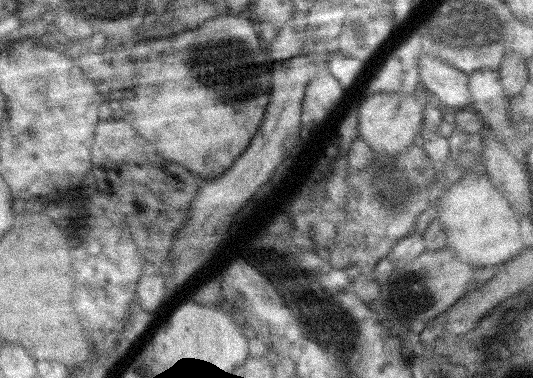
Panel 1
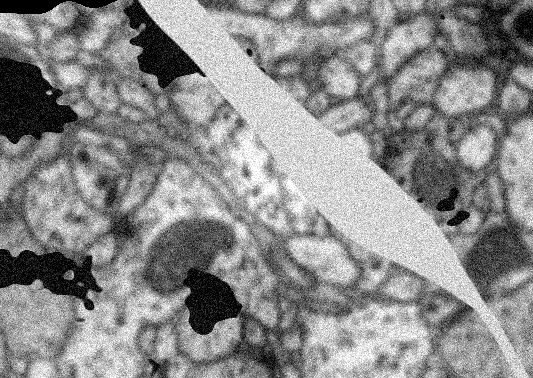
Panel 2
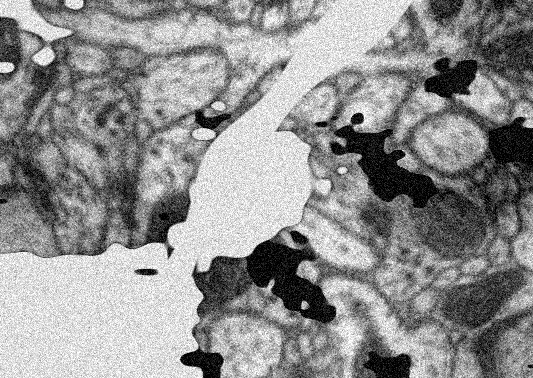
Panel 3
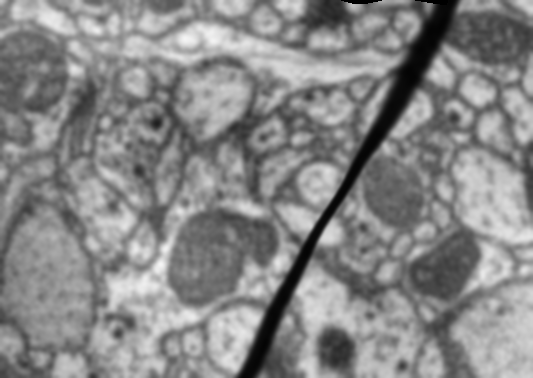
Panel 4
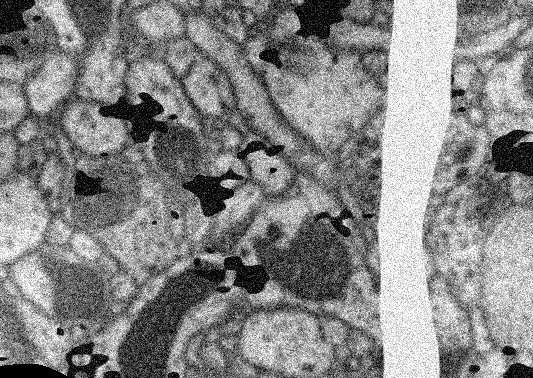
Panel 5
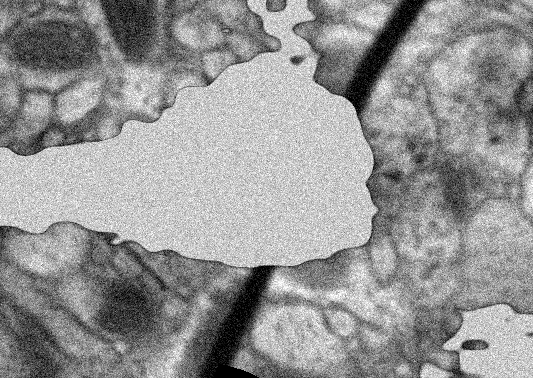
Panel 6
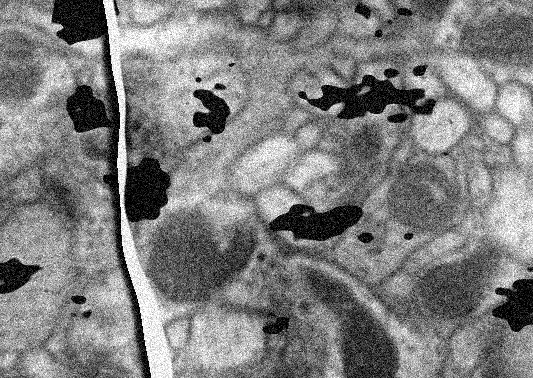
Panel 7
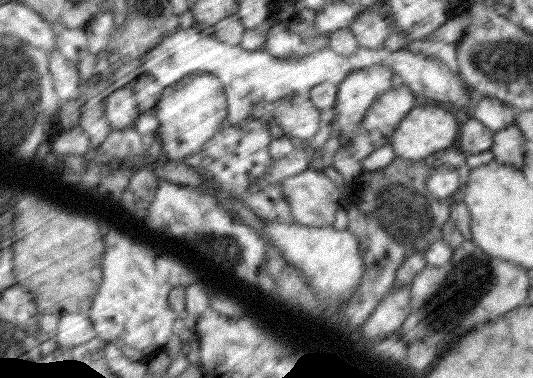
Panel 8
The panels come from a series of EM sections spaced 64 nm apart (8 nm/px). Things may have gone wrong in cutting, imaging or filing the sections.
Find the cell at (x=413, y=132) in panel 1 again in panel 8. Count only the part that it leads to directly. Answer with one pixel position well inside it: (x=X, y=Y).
(x=428, y=129)

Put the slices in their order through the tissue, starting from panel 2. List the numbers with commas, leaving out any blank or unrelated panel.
2, 8, 4, 3, 7, 5, 6, 1

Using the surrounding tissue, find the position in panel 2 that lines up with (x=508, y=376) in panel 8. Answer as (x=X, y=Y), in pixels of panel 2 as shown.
(x=528, y=343)

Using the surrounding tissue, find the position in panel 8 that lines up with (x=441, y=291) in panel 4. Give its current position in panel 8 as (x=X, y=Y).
(x=437, y=333)

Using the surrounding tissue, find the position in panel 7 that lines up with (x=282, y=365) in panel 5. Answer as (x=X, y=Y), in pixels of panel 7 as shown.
(x=223, y=368)

